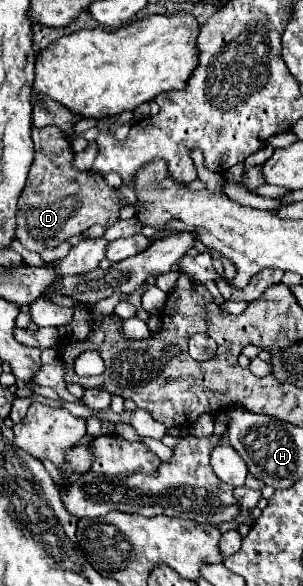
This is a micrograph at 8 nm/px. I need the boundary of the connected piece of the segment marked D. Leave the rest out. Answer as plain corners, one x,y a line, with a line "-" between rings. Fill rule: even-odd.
57,126
33,128
35,160
29,170
27,184
17,202
17,240
31,252
55,248
75,234
83,234
89,226
113,226
119,220
125,200
109,188
99,172
81,172
73,166
75,152
63,130

